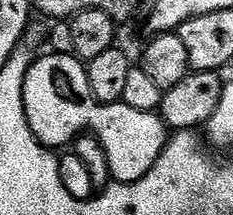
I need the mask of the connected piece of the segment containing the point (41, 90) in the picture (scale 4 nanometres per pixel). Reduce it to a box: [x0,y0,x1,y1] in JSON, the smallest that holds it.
[25,51,171,183]

